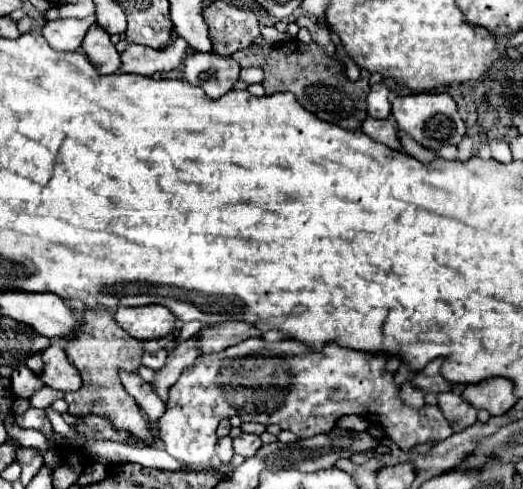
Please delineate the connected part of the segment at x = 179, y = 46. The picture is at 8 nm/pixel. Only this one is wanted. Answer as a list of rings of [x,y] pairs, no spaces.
[[[175,38],[163,50],[153,50],[139,44],[129,44],[129,48],[121,54],[121,72],[151,76],[155,72],[171,72],[185,58],[189,44],[183,38]]]

